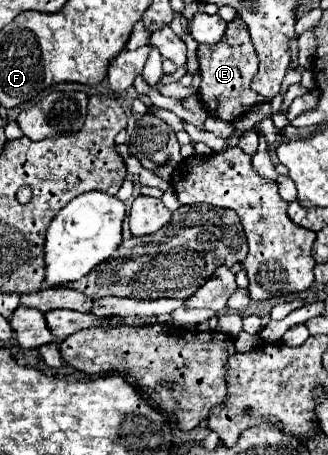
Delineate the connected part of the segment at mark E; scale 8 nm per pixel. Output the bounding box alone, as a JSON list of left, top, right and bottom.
[197,16,265,122]

